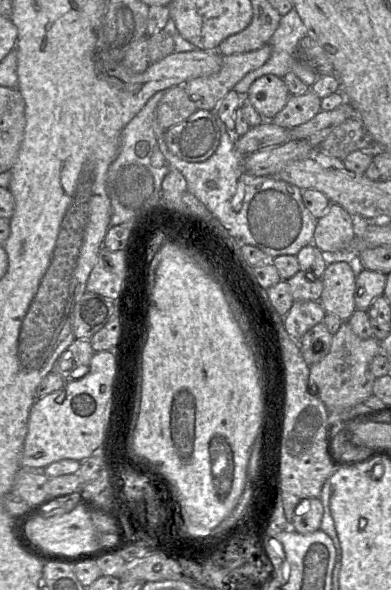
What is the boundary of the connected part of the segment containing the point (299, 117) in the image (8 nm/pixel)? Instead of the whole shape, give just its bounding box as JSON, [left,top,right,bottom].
[271,89,321,129]

